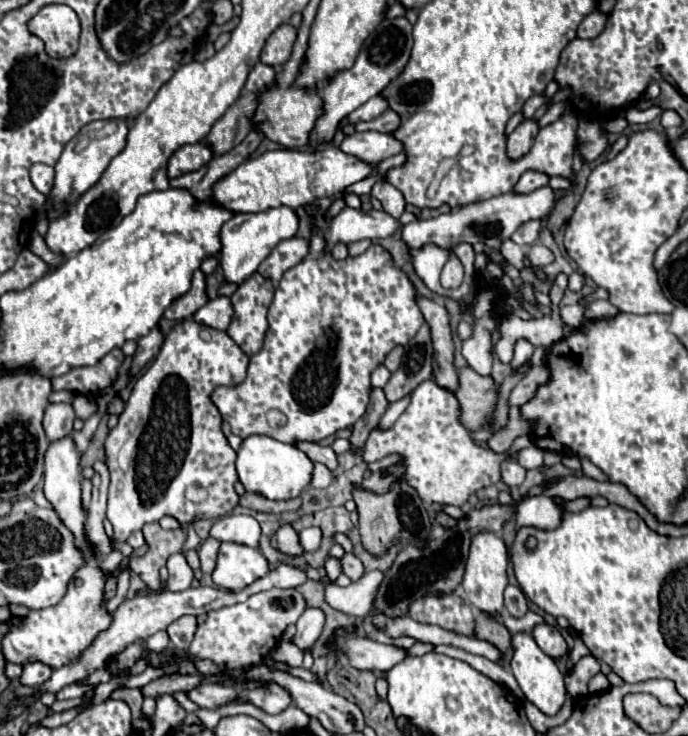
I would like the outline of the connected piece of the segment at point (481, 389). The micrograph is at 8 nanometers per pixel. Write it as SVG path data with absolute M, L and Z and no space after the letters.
M466 367L458 371L458 389L454 391L460 403L460 423L468 429L480 429L488 417L492 417L492 407L496 403L496 385L492 377L482 377L478 373L466 373Z

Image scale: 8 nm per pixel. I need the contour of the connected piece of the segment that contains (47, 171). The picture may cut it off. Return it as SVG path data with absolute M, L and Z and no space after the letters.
M36 163L36 165L32 165L32 169L30 169L30 179L32 179L32 185L34 185L40 193L50 195L52 185L54 185L54 167L44 165L44 163Z

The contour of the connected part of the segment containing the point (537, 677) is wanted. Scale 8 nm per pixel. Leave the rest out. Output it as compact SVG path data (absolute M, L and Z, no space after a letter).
M516 633L512 635L512 649L514 649L514 655L512 655L512 661L510 661L510 667L512 667L512 673L524 693L524 697L528 701L532 701L544 715L556 715L560 711L560 707L564 705L566 701L566 685L564 685L564 675L560 673L560 669L556 667L554 659L548 657L534 641L534 637L530 633Z

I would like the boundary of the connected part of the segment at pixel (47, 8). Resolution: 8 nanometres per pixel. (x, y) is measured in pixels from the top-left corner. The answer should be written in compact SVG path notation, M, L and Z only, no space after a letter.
M44 5L28 23L28 31L42 39L44 51L54 59L66 59L76 53L80 21L68 5Z

